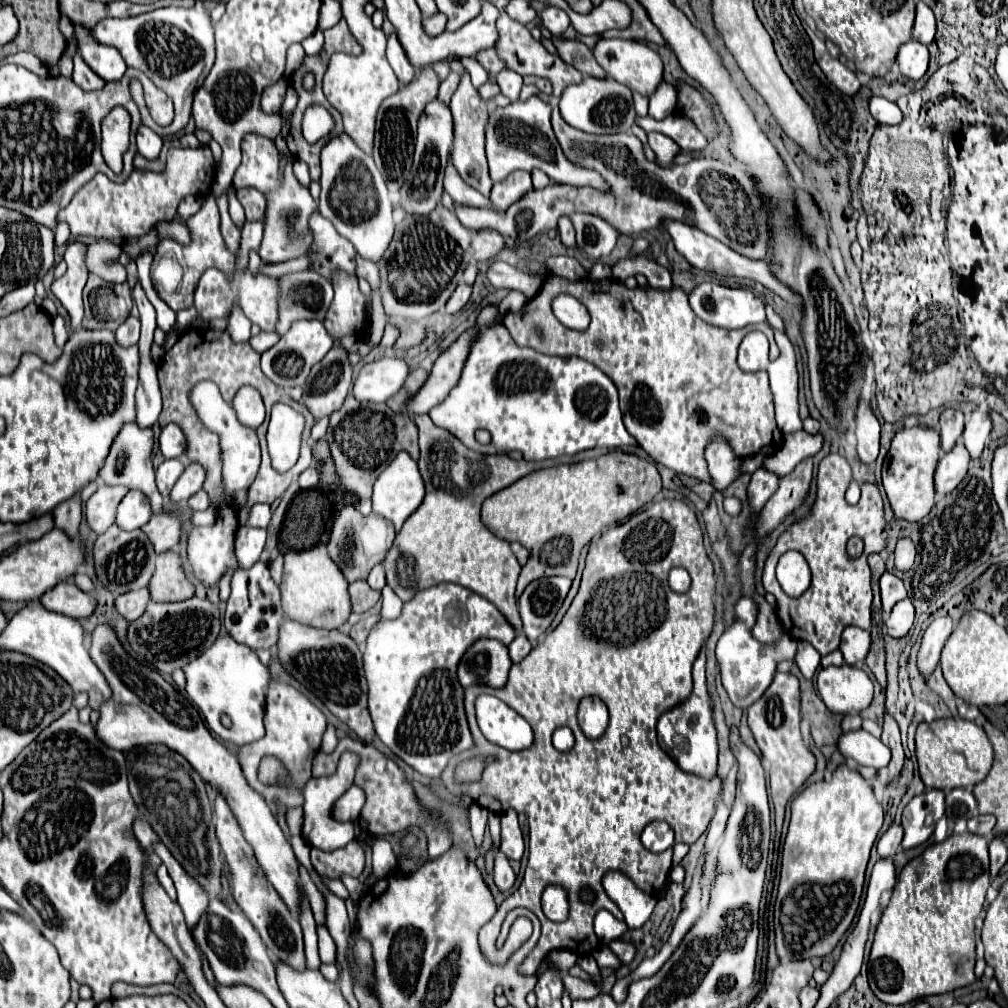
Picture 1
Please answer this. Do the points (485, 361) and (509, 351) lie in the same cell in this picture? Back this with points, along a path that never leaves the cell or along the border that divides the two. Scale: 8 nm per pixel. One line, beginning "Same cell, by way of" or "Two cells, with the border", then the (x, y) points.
Same cell, by way of (497, 358)

